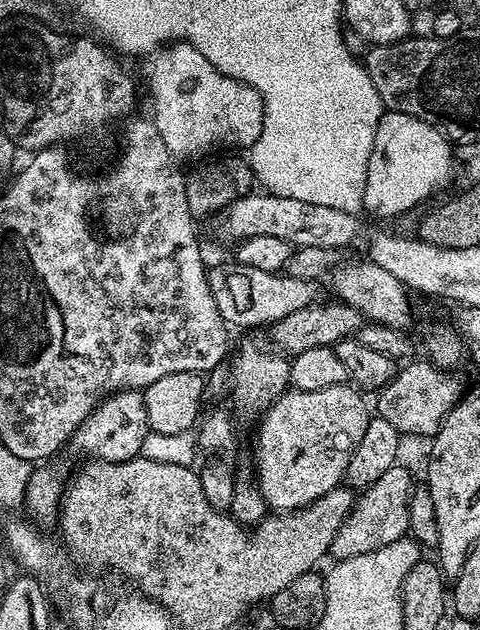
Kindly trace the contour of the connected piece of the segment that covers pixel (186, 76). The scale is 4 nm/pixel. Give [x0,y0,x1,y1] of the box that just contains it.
[150,40,265,159]

